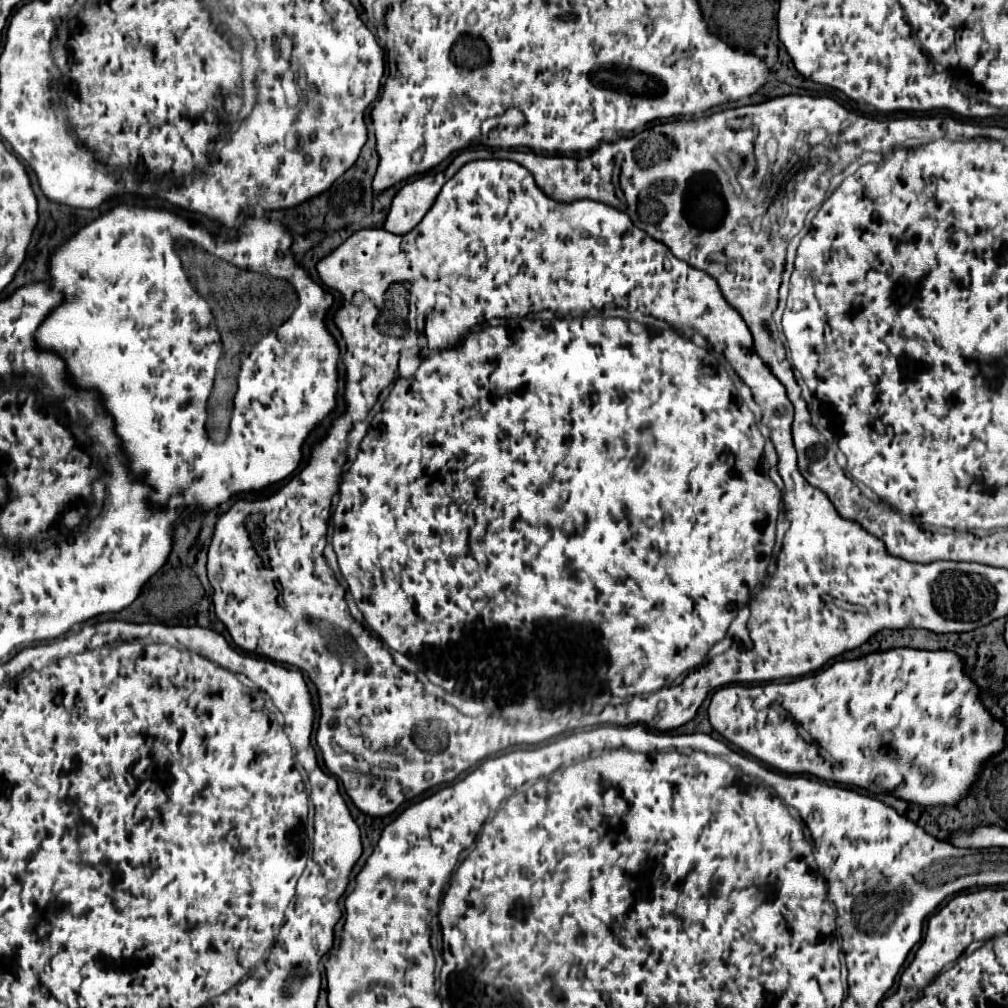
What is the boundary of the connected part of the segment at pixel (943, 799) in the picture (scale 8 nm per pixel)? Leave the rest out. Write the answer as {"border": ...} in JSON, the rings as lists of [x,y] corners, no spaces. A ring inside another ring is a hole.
{"border":[[[891,648],[885,652],[873,652],[865,658],[853,658],[853,660],[837,660],[825,670],[811,674],[809,678],[799,678],[791,682],[771,682],[771,684],[755,684],[755,686],[723,686],[719,688],[709,704],[709,722],[711,726],[727,738],[731,744],[739,746],[743,752],[751,754],[753,758],[765,762],[771,768],[777,768],[781,772],[789,774],[809,774],[825,782],[837,782],[837,784],[849,784],[859,788],[869,788],[869,784],[877,784],[879,788],[885,788],[891,796],[897,796],[909,804],[917,806],[951,806],[959,804],[965,796],[969,796],[969,788],[973,788],[973,780],[981,776],[981,768],[985,768],[985,760],[991,760],[1005,748],[1005,722],[995,720],[987,708],[981,702],[979,686],[967,676],[965,672],[965,660],[949,650],[915,650],[915,648]],[[885,732],[891,732],[891,744],[883,742]]]}

